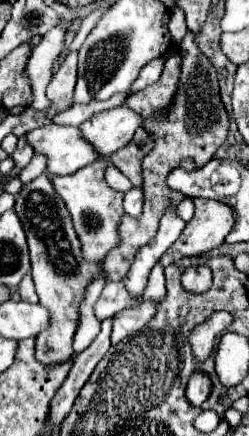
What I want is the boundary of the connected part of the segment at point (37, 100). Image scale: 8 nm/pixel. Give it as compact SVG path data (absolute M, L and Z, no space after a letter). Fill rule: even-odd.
M55 27L47 32L41 43L33 49L27 64L27 73L31 79L31 103L29 107L35 111L47 111L49 99L46 96L46 88L51 81L51 67L65 45L65 33L63 27Z

